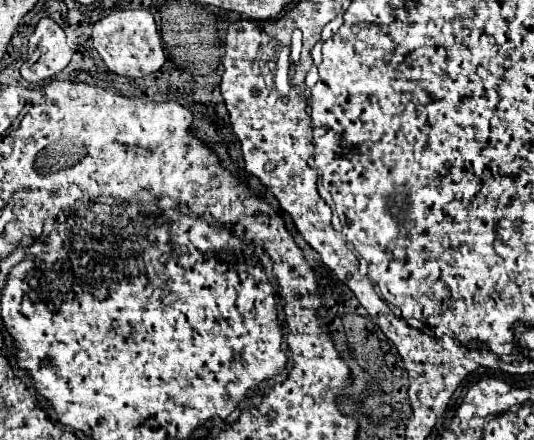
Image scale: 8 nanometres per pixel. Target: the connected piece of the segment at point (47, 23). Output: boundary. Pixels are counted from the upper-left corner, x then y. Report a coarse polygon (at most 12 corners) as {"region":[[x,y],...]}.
{"region":[[41,18],[29,38],[27,82],[49,80],[71,62],[63,28]]}

